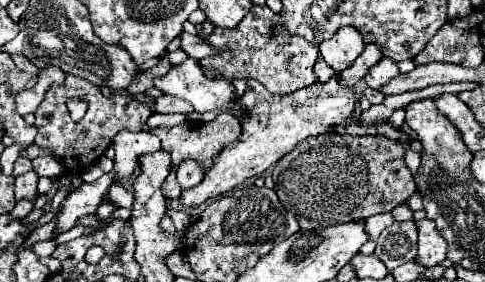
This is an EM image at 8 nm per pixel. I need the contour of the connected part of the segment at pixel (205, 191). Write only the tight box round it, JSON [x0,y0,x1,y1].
[180,76,356,208]

